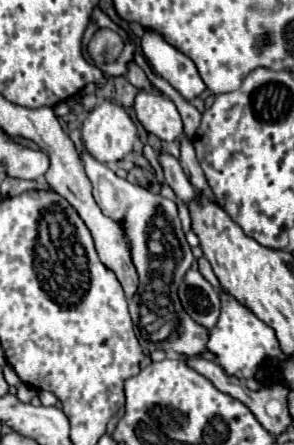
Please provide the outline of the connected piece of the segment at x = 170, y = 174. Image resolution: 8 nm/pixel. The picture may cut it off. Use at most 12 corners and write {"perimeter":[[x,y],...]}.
{"perimeter":[[170,154],[160,158],[166,184],[184,204],[198,200],[180,162]]}

